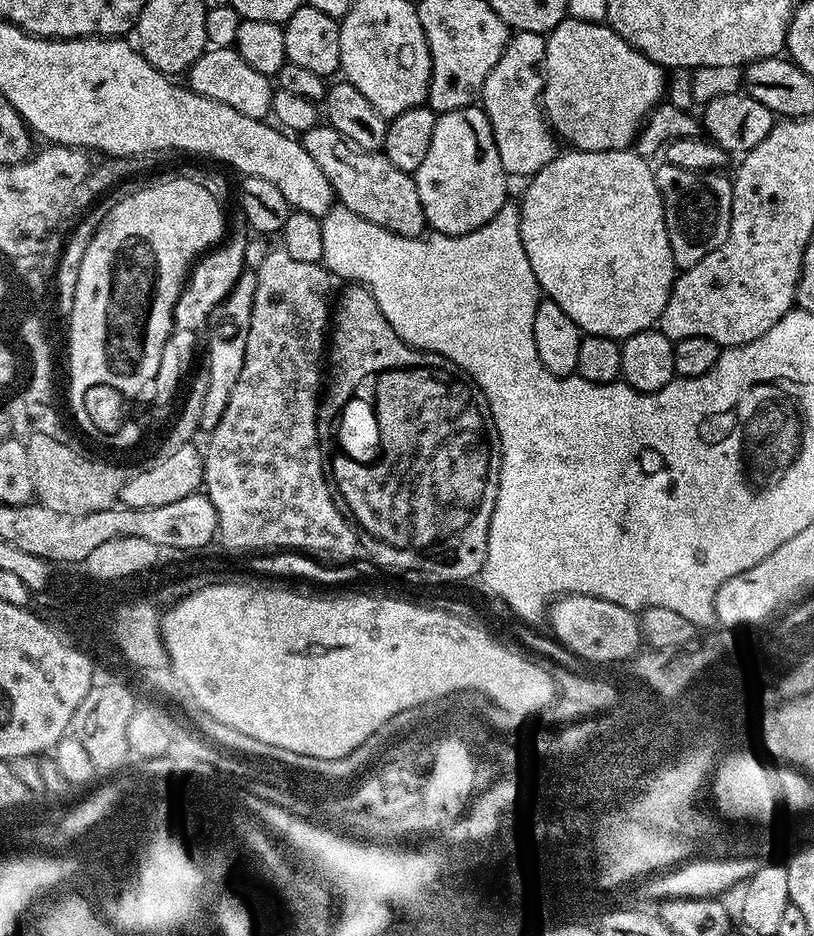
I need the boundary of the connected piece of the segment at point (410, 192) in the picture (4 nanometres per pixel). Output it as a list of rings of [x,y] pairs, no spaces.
[[[321,122],[303,133],[302,143],[306,154],[310,154],[310,158],[314,158],[314,162],[318,162],[322,174],[326,174],[333,193],[338,197],[339,203],[340,200],[344,203],[341,205],[346,206],[347,211],[358,214],[367,220],[375,220],[378,226],[388,228],[399,236],[414,238],[425,235],[428,223],[426,214],[422,210],[422,201],[418,198],[418,186],[413,173],[398,170],[398,166],[394,166],[394,162],[390,162],[390,158],[386,158],[383,151],[367,152],[357,148],[355,144],[349,142],[338,130],[334,130],[326,122]]]

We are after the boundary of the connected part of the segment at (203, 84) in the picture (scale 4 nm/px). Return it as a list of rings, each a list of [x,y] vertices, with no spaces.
[[[209,47],[205,50],[188,69],[186,84],[193,92],[202,94],[214,102],[222,102],[230,106],[230,110],[246,114],[246,118],[264,120],[272,111],[273,81],[266,74],[258,74],[254,66],[249,66],[246,58],[242,58],[242,54],[238,54],[235,47]]]

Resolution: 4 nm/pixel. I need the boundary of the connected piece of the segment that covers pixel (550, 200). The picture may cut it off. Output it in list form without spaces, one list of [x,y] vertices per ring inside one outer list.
[[[632,150],[618,152],[565,151],[561,151],[541,172],[537,172],[527,181],[528,189],[524,192],[524,200],[519,201],[522,246],[526,246],[526,258],[530,258],[530,266],[538,278],[541,293],[547,299],[558,302],[558,306],[562,306],[562,310],[566,310],[566,314],[570,314],[570,318],[574,318],[581,333],[589,336],[605,336],[611,340],[623,342],[630,334],[638,334],[642,330],[653,327],[659,321],[662,310],[670,298],[672,283],[676,281],[678,275],[678,269],[670,250],[670,238],[666,234],[664,207],[662,198],[658,194],[654,168],[645,157],[637,156]]]

